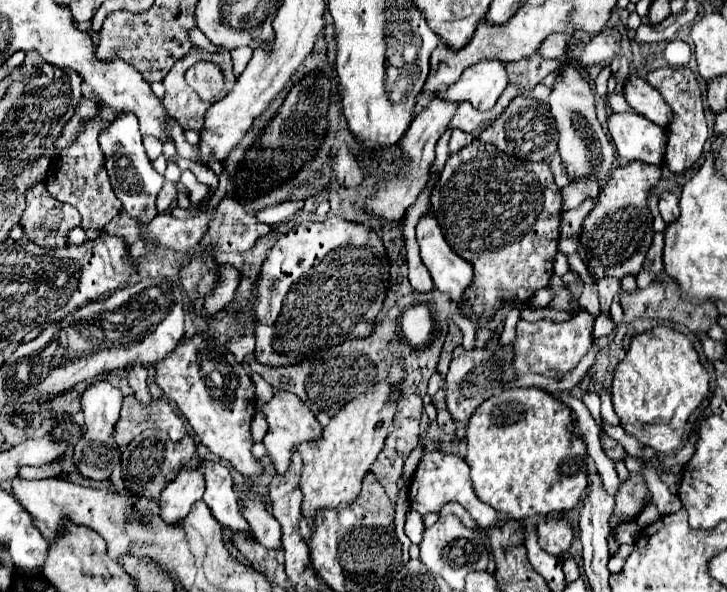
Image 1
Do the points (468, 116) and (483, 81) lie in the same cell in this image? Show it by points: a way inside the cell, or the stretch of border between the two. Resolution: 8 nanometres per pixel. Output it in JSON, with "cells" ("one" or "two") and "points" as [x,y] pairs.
{"cells":"two","points":[[458,105],[467,101],[479,112],[492,110],[509,85]]}

